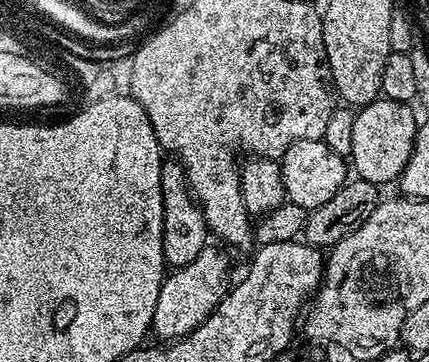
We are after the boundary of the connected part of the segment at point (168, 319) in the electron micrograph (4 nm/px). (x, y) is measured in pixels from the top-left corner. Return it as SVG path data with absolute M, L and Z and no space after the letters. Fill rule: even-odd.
M209 244L190 260L190 264L177 266L165 277L162 288L158 292L158 304L154 308L154 320L151 333L157 334L157 339L171 340L184 338L202 324L218 308L230 289L228 282L228 254L227 249L219 245ZM224 249L224 250L219 250Z

